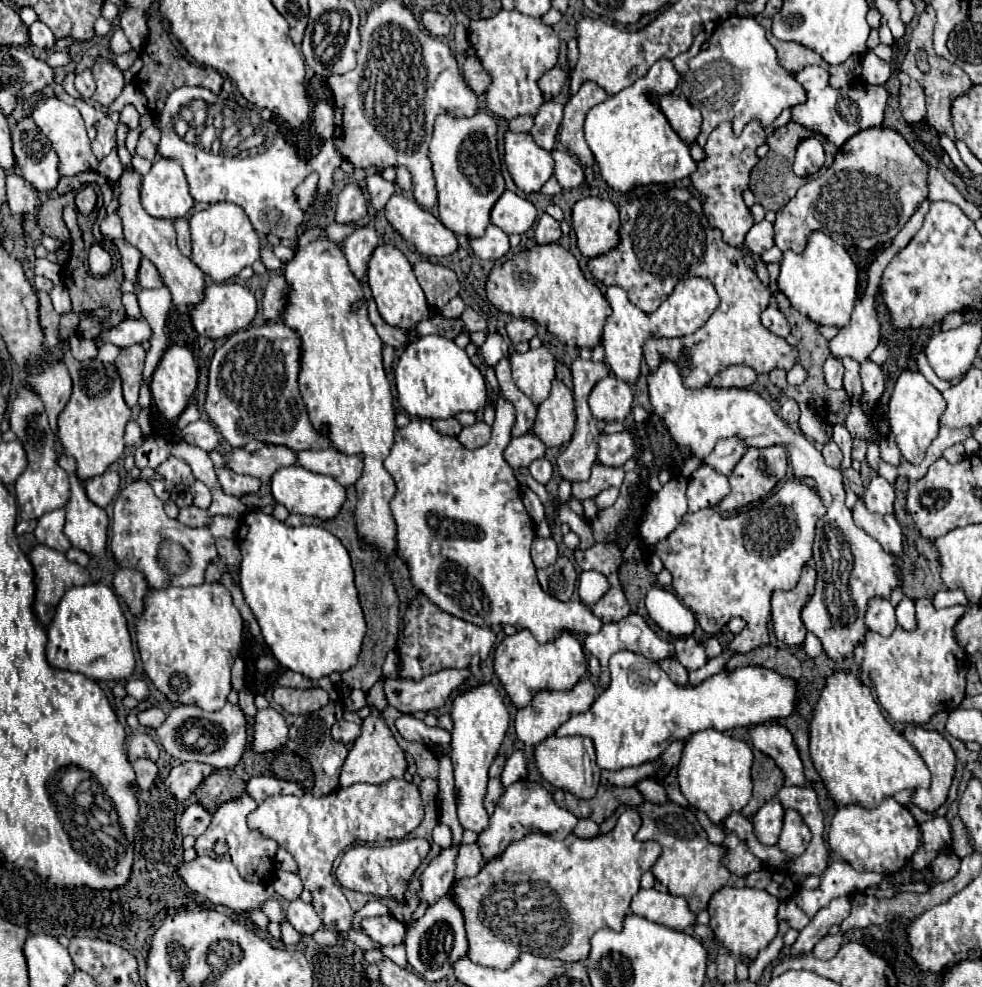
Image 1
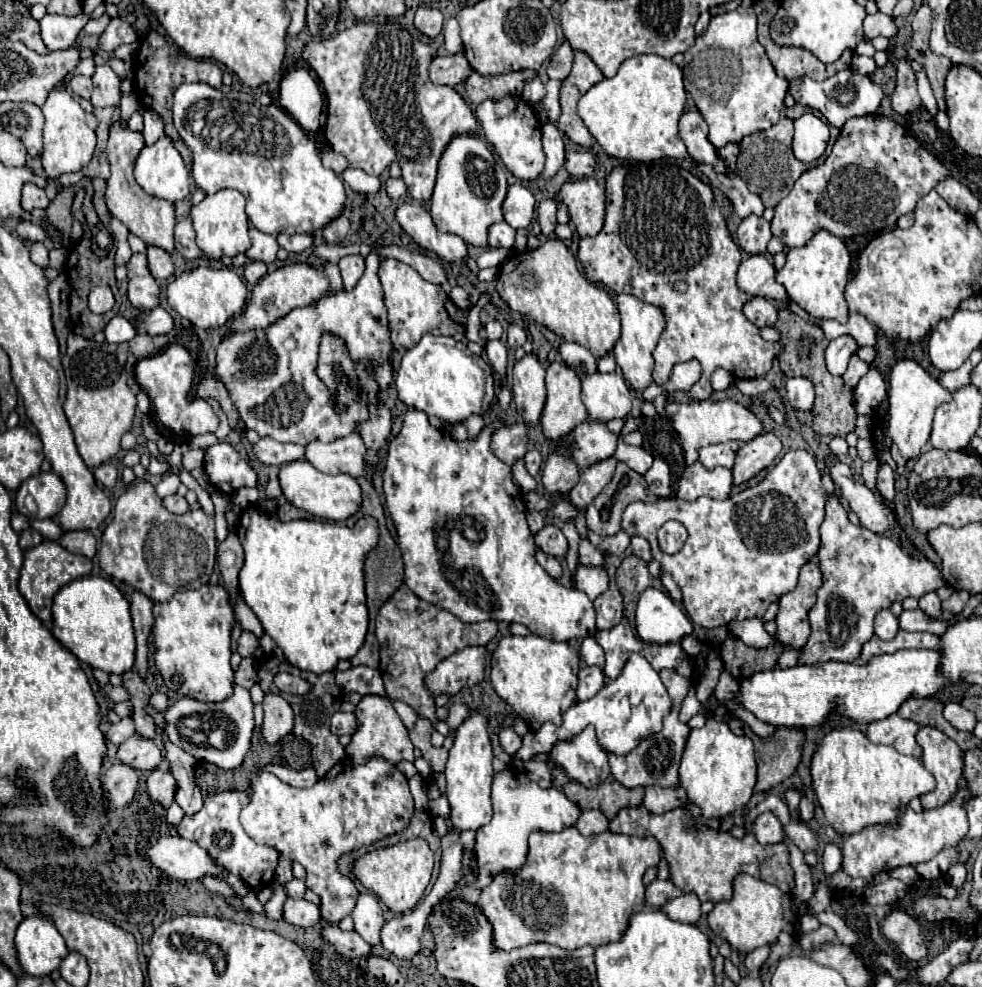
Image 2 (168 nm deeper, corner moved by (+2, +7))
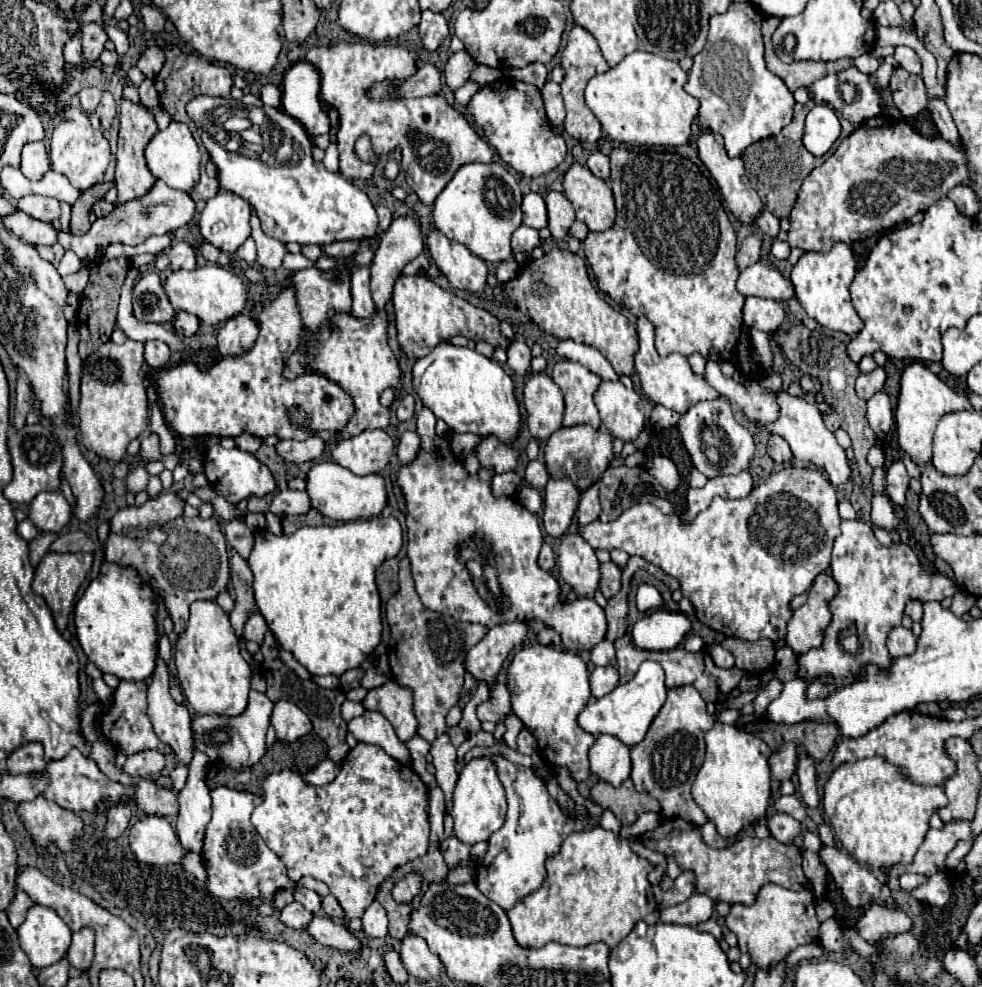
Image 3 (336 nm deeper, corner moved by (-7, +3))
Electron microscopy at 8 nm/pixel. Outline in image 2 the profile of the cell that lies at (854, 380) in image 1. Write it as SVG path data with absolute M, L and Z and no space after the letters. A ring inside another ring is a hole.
M853 354L853 356L851 356L851 360L849 360L849 368L847 368L847 372L843 374L845 384L847 384L847 386L851 386L851 388L855 388L855 386L857 386L857 382L861 380L861 376L863 376L867 370L869 370L869 364L861 362L861 358L859 358L857 354Z

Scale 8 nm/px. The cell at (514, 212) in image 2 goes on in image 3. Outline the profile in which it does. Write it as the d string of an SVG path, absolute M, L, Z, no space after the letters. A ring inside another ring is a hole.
M526 194L524 202L522 202L522 212L524 212L524 224L532 226L536 230L548 226L548 218L546 218L546 204L544 198L540 194Z

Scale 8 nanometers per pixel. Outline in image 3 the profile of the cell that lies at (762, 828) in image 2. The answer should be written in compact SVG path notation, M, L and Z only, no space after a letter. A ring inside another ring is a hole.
M778 812L768 818L768 828L770 828L770 834L784 844L792 842L802 832L802 824L796 818L790 818L788 814L778 814Z

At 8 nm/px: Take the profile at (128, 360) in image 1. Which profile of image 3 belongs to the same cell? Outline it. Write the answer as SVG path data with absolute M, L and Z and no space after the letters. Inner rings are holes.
M146 342L146 350L144 350L144 356L146 356L146 362L150 364L152 370L160 370L168 364L170 360L170 348L164 344L164 342Z

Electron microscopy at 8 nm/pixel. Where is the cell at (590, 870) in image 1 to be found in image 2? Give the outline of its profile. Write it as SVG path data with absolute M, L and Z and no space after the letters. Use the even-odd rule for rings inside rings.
M565 828L565 830L559 832L559 834L535 830L535 832L529 836L529 852L527 852L525 866L519 868L519 870L495 874L495 876L493 876L493 882L481 890L479 902L477 902L475 906L485 914L485 918L489 918L489 922L491 922L491 926L493 926L493 946L495 946L497 950L509 952L509 950L515 950L515 948L521 948L521 946L527 946L527 944L533 944L533 942L555 944L555 946L559 946L559 948L563 948L563 950L575 950L575 948L581 948L581 946L587 946L587 944L593 946L593 948L597 948L597 946L601 946L601 944L621 940L621 934L623 934L623 930L625 930L627 924L629 924L629 916L631 916L635 904L644 904L645 902L645 885L643 883L645 870L647 870L649 866L657 866L659 860L661 860L661 846L659 846L659 842L657 842L653 836L639 838L639 836L613 834L613 832L603 832L603 834L595 834L595 836L581 836L581 834L577 832L577 828Z

